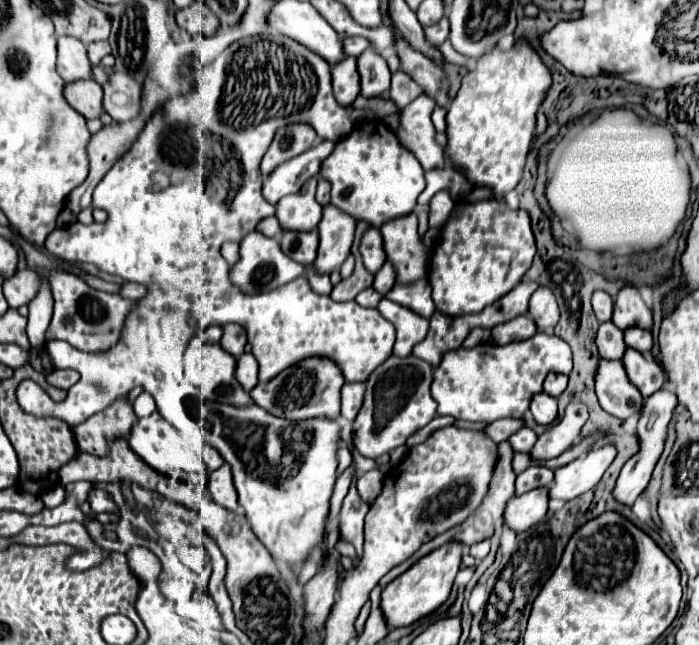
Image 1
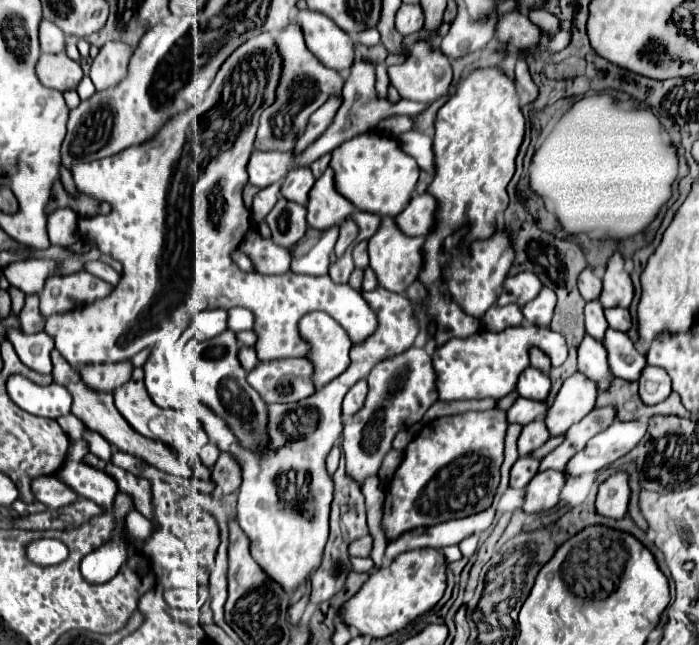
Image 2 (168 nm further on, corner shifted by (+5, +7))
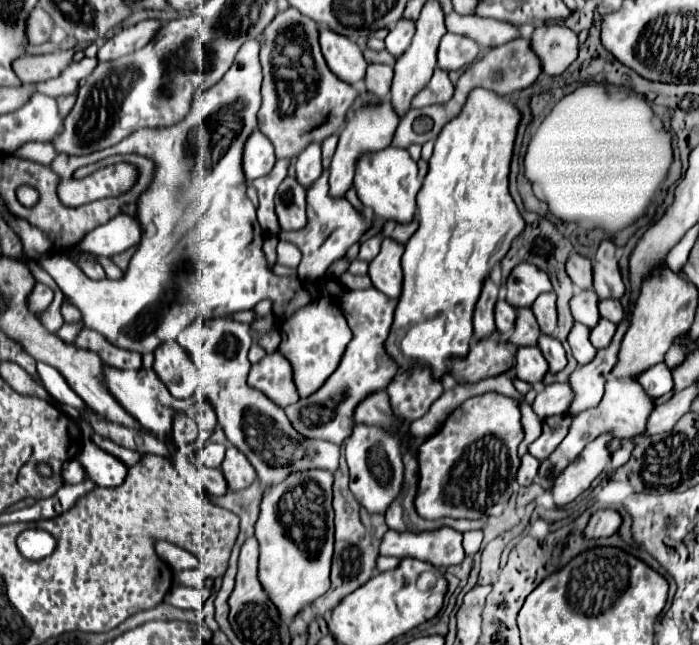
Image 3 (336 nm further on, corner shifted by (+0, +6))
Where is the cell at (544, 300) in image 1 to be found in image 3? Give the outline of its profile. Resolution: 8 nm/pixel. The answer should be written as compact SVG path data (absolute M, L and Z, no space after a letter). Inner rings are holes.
M551 291L551 293L541 295L541 297L533 303L533 307L531 307L531 311L533 311L533 315L537 317L539 327L541 327L541 331L543 331L545 335L553 335L555 329L557 329L555 299L557 299L557 297L555 297L553 291Z

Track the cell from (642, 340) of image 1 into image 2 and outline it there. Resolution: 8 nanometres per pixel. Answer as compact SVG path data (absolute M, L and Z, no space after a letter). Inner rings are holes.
M608 308L608 310L604 310L604 316L608 320L608 326L612 326L614 330L628 332L628 328L632 326L630 312L626 308Z

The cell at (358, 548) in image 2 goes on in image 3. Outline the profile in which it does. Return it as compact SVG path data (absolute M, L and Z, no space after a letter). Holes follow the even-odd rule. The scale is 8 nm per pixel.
M441 527L439 531L425 533L397 533L387 531L381 541L379 555L389 557L413 557L421 561L429 561L435 567L451 567L459 565L465 559L465 551L461 547L461 533Z

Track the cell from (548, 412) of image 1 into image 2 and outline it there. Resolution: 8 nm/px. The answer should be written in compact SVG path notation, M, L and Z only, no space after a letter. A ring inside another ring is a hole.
M528 366L528 368L520 374L516 386L518 386L520 396L524 396L524 398L546 400L548 392L550 392L550 378L548 378L542 370L538 370L538 368L534 368L534 366Z

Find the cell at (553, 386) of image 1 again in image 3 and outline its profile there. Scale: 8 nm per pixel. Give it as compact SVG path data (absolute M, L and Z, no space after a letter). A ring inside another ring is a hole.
M517 309L517 323L515 323L515 333L511 335L511 343L517 347L537 347L541 329L531 313L531 309Z

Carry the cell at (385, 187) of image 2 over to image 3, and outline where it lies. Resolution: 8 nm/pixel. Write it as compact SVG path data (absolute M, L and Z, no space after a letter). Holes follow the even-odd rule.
M385 147L377 153L361 155L355 163L353 187L357 191L359 201L365 207L371 207L375 217L379 219L409 223L415 217L415 207L417 207L415 197L421 189L421 181L417 177L417 163L401 147Z

